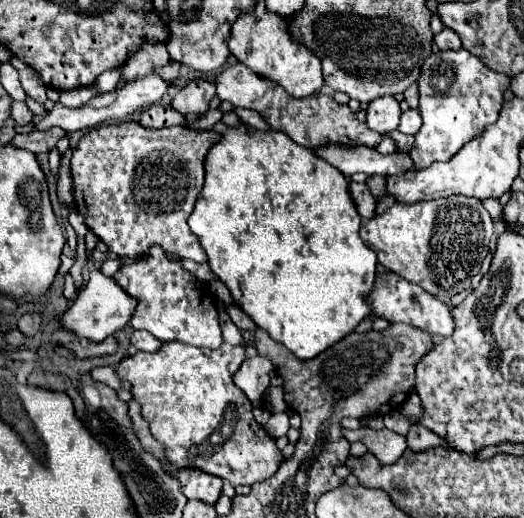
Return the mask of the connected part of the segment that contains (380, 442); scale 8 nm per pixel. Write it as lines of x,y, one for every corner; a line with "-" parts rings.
342,429
342,435
354,443
354,441
364,441
368,451
374,453
382,463
394,463
404,451
406,451
406,437
398,435
394,431
382,429
382,431
374,431
374,429

